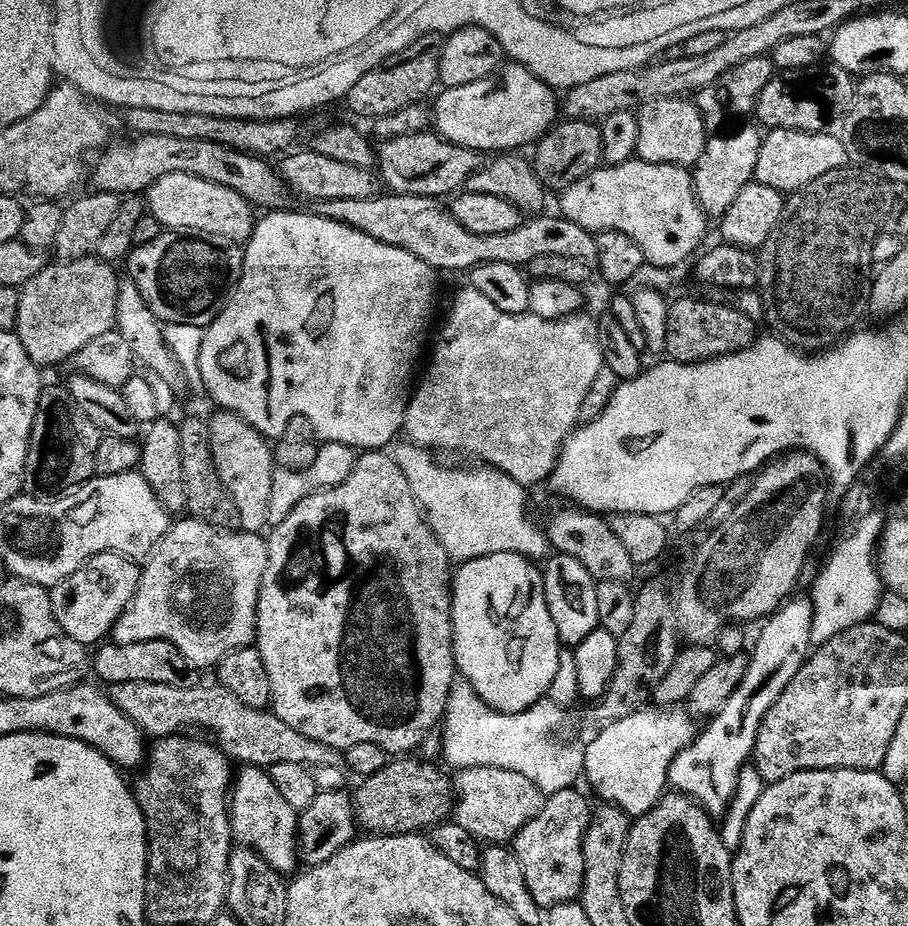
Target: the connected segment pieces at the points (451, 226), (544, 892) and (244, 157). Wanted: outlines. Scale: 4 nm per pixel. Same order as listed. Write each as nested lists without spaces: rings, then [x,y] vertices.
[[[377,194],[370,198],[325,200],[315,205],[314,212],[317,216],[326,217],[329,224],[342,222],[342,226],[350,226],[386,246],[406,250],[414,254],[414,258],[422,258],[426,266],[440,274],[468,274],[486,262],[510,262],[527,266],[534,262],[534,258],[543,257],[578,258],[593,269],[598,265],[596,236],[578,226],[578,222],[570,222],[563,214],[536,214],[520,223],[518,230],[479,236],[470,234],[470,230],[466,230],[466,226],[462,226],[462,222],[458,222],[458,218],[454,218],[451,211],[440,204],[443,203],[439,199],[425,196]]]
[[[570,787],[551,793],[538,818],[530,821],[514,841],[514,851],[526,877],[526,886],[530,886],[530,894],[534,894],[534,902],[538,902],[542,910],[580,899],[584,885],[584,839],[594,808],[588,805],[582,793],[576,791],[575,787]]]
[[[172,134],[137,135],[132,141],[133,144],[113,143],[95,161],[94,171],[90,176],[90,180],[96,183],[95,191],[109,192],[121,198],[139,197],[147,193],[154,182],[170,174],[190,174],[218,186],[226,186],[242,194],[242,198],[246,198],[257,209],[264,208],[268,212],[285,211],[291,205],[288,203],[294,200],[294,193],[284,177],[273,165],[271,168],[268,165],[271,163],[263,156],[242,154],[238,150],[230,150],[230,146],[218,146],[218,142],[193,142],[187,138],[176,138]]]

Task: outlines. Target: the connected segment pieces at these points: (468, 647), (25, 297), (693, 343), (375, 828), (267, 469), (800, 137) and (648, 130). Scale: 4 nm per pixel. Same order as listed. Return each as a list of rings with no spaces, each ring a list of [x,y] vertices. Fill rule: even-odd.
[[[490,554],[486,558],[474,558],[470,562],[459,565],[455,569],[452,581],[452,645],[456,655],[456,666],[459,675],[474,686],[474,690],[482,699],[492,707],[495,712],[524,712],[532,708],[536,703],[545,699],[560,672],[560,651],[562,645],[560,635],[554,626],[554,618],[550,618],[550,606],[546,606],[546,594],[544,593],[543,571],[526,556],[518,554]]]
[[[85,258],[82,260],[69,260],[56,262],[45,266],[40,273],[20,292],[20,305],[18,306],[18,322],[14,329],[19,336],[22,346],[35,364],[41,369],[48,370],[51,364],[64,364],[71,361],[94,338],[102,338],[102,334],[116,328],[116,315],[118,314],[119,290],[121,277],[116,277],[117,270],[111,263],[104,263],[99,258]]]
[[[684,296],[669,303],[668,313],[670,319],[666,321],[666,346],[663,351],[674,364],[704,364],[707,360],[717,360],[750,348],[758,339],[758,324],[731,303],[715,304],[712,300]]]
[[[396,758],[382,771],[367,777],[354,792],[356,818],[361,829],[372,836],[424,834],[443,824],[454,812],[454,784],[432,762],[417,758]]]
[[[223,410],[215,414],[212,424],[210,420],[207,425],[206,435],[212,446],[218,478],[222,478],[222,486],[226,486],[230,498],[234,498],[234,506],[238,506],[240,528],[246,532],[263,533],[263,528],[269,527],[270,490],[274,487],[274,474],[278,470],[273,445],[268,437],[251,428],[241,416]]]
[[[774,128],[764,136],[762,150],[758,154],[755,183],[770,186],[770,190],[791,194],[810,186],[810,182],[822,178],[822,174],[847,168],[849,164],[846,146],[840,141],[839,135]]]
[[[675,96],[646,102],[636,112],[638,142],[635,155],[648,164],[691,169],[702,158],[710,135],[702,114],[691,99]]]

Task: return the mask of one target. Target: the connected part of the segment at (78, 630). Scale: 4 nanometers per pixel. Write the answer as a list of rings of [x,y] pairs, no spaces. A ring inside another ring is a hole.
[[[116,552],[93,556],[70,578],[52,585],[52,609],[54,618],[58,618],[58,626],[62,626],[62,630],[66,630],[74,642],[85,646],[96,646],[107,641],[112,628],[136,597],[141,571],[141,565],[135,559]]]

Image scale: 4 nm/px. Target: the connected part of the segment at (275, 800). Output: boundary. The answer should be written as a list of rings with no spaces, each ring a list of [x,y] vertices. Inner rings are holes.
[[[251,766],[239,769],[230,789],[230,815],[237,845],[253,848],[275,872],[289,874],[297,871],[296,864],[301,863],[300,817],[293,808],[286,806],[265,769]]]

